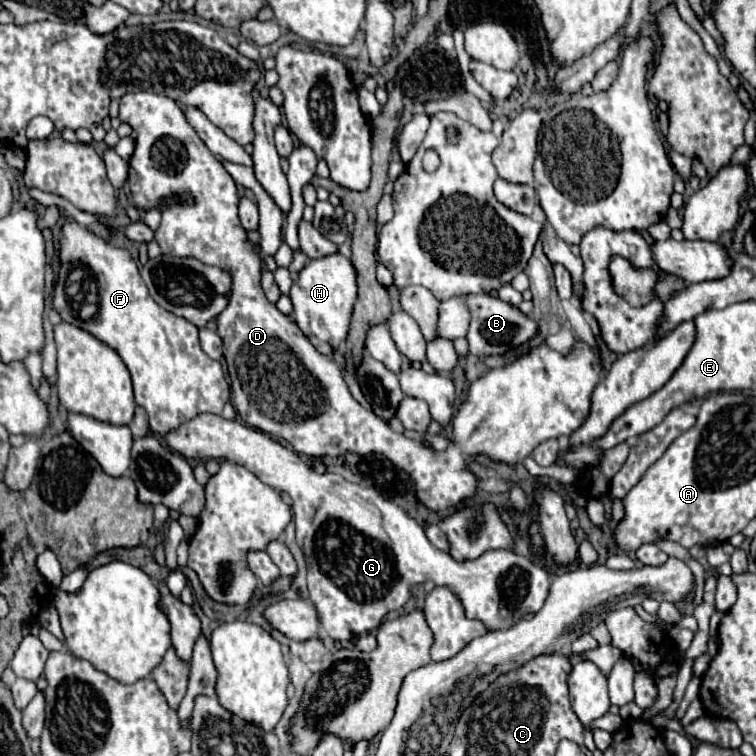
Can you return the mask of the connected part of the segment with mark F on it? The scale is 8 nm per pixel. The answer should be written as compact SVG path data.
M70 220L60 228L58 256L60 256L60 270L52 294L52 304L56 312L62 316L64 322L88 330L92 336L112 346L120 354L120 358L124 360L126 368L132 374L136 404L146 410L150 424L176 422L176 418L194 418L200 412L212 412L212 414L222 412L226 400L230 398L230 386L224 378L220 362L204 354L204 350L198 344L198 328L194 324L174 316L172 312L164 310L154 302L128 250L108 244L88 228Z

